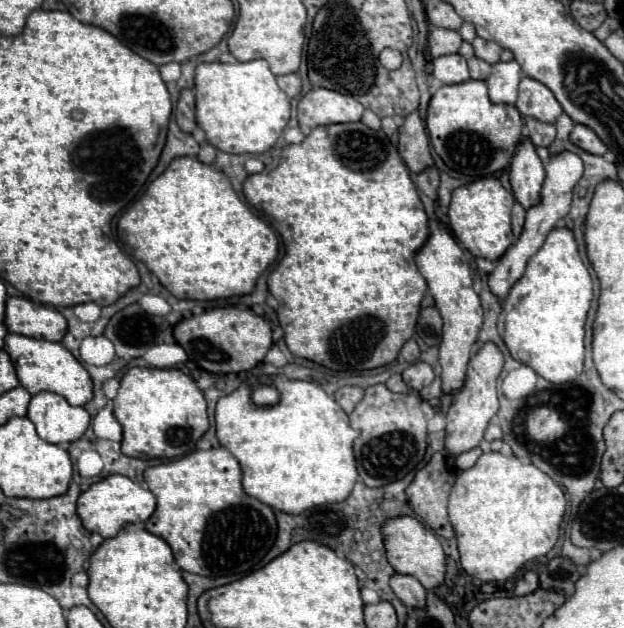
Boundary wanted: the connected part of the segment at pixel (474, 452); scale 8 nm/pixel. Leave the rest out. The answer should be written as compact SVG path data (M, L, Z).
M475 447L475 449L471 449L471 451L465 451L465 453L457 455L455 465L457 465L457 469L465 471L465 469L471 469L471 467L477 463L477 459L479 459L479 457L481 457L481 449L479 449L479 447Z

